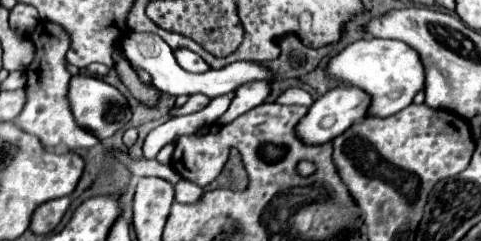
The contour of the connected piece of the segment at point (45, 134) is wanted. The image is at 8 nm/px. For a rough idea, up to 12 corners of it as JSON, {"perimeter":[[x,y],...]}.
{"perimeter":[[40,23],[16,123],[46,147],[94,147],[66,101],[68,35]]}

